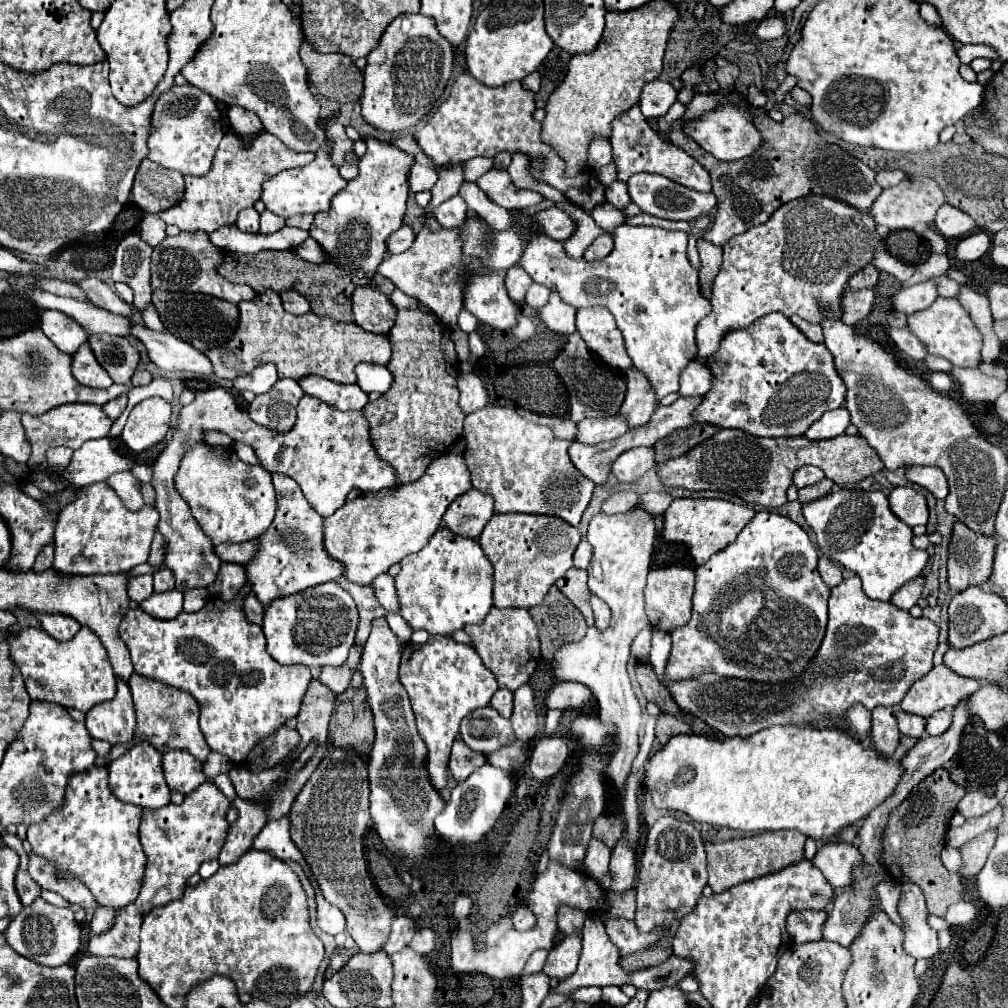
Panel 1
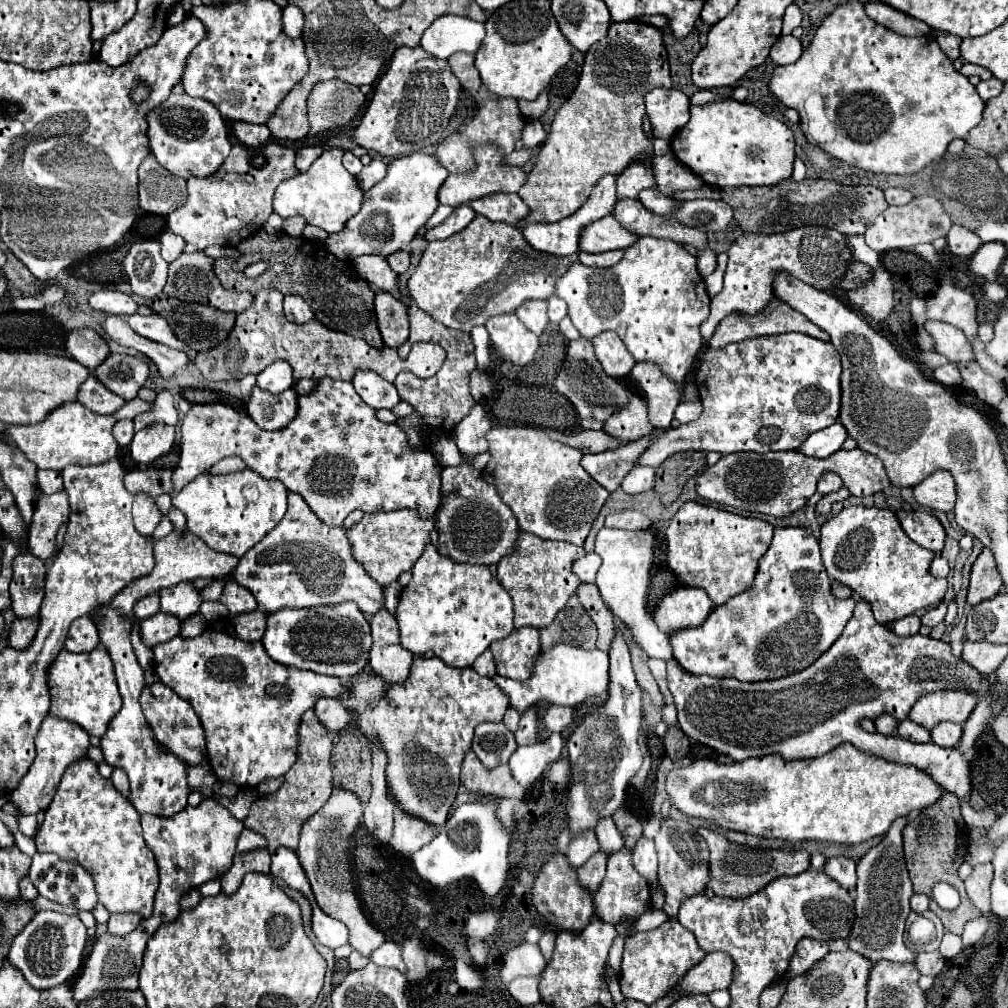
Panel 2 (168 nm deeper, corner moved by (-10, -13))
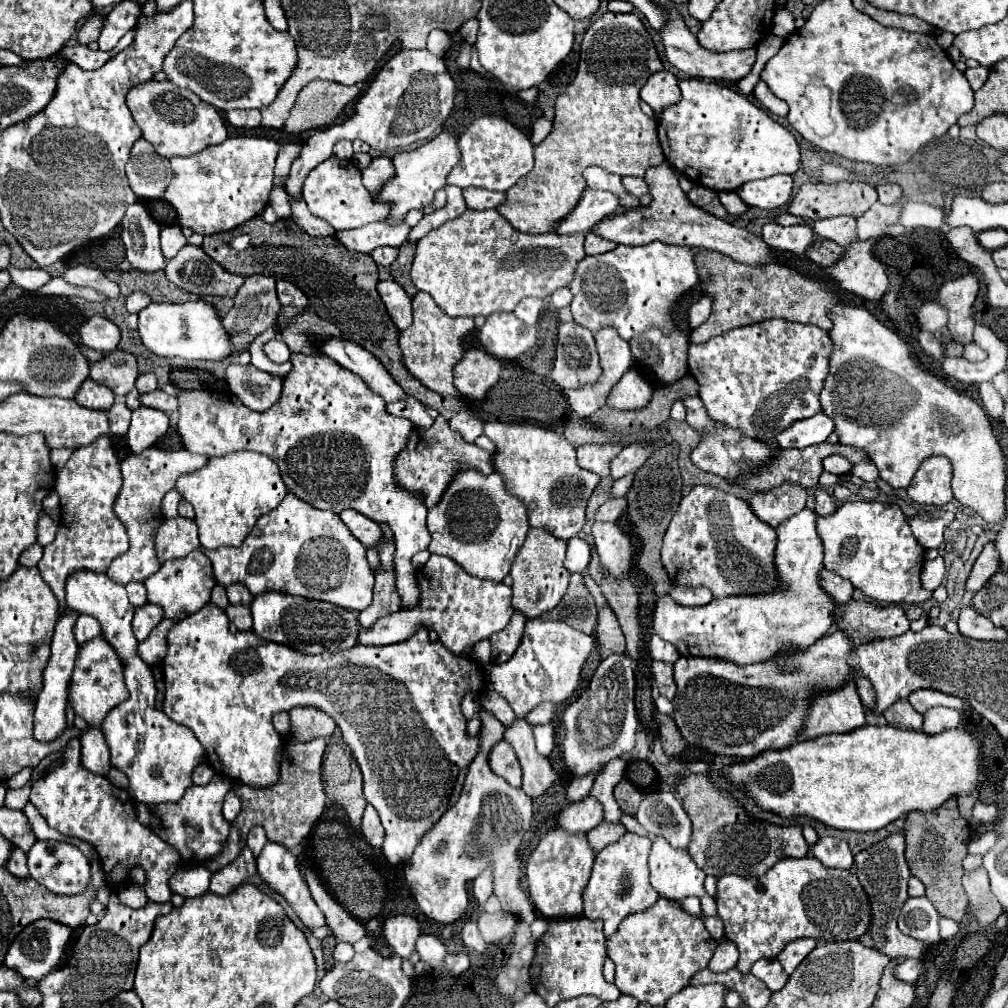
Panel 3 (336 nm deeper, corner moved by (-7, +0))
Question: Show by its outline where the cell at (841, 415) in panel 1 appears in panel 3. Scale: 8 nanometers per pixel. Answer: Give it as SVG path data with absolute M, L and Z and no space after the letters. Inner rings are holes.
M820 411L814 417L792 423L786 431L782 431L776 437L776 441L778 441L778 447L782 449L788 449L788 447L800 449L800 447L824 443L830 437L830 433L834 433L834 421L832 417Z

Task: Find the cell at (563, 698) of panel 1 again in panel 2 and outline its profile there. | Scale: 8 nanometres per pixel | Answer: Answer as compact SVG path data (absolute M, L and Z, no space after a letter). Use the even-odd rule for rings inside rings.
M551 706L543 716L543 726L549 732L561 732L571 724L571 720L573 720L573 708Z

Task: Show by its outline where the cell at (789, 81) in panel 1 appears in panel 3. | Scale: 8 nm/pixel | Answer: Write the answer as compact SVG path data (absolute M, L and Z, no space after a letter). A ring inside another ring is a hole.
M706 79L680 81L682 101L668 107L658 121L658 139L672 167L708 189L736 191L746 181L776 173L792 175L800 163L798 143L784 125L742 93Z

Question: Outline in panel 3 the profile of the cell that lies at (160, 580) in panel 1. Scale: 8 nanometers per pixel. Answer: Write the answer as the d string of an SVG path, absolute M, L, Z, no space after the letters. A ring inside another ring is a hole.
M192 551L184 559L166 561L152 577L144 581L148 589L148 601L154 605L160 605L164 609L164 617L186 617L202 609L210 601L210 591L214 587L214 571L210 565L210 559L204 555L204 551Z

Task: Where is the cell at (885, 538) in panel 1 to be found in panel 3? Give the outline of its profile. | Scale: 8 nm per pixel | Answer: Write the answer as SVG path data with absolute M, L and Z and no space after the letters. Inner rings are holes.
M846 501L828 517L818 517L818 535L824 543L824 567L848 579L866 597L878 603L914 605L932 597L922 587L920 569L924 547L916 541L898 505L878 501Z

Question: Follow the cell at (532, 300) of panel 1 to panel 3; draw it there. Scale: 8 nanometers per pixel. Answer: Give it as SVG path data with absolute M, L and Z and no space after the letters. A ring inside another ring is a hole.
M562 287L562 289L558 289L556 293L550 295L550 303L552 303L556 309L562 309L562 307L570 305L570 301L572 301L572 293L570 293L568 287Z

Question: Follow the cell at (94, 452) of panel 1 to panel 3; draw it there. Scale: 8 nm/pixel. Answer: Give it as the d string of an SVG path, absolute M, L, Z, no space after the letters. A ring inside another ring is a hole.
M144 449L138 455L129 455L120 463L122 477L122 489L116 499L116 515L124 521L130 537L130 549L116 557L106 571L106 575L116 581L118 585L128 585L130 581L146 581L152 573L160 569L160 561L154 551L154 529L162 523L160 513L160 501L162 497L174 487L176 479L182 473L196 471L208 463L208 457L204 455L192 455L186 449L182 451L160 451L160 449ZM154 519L158 525L154 525Z

